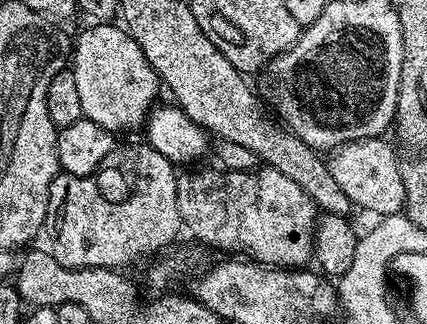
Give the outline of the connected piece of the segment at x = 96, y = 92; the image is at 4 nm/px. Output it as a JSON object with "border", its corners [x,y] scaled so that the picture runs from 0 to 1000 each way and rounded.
{"border":[[[225,68],[197,90],[173,136],[164,207],[176,228],[199,367],[253,407],[279,414],[286,401],[330,392],[344,373],[379,262],[330,145],[283,77],[267,77],[262,68]]]}

